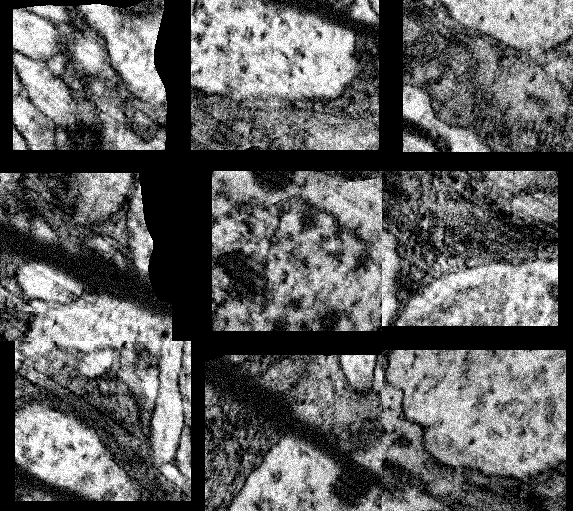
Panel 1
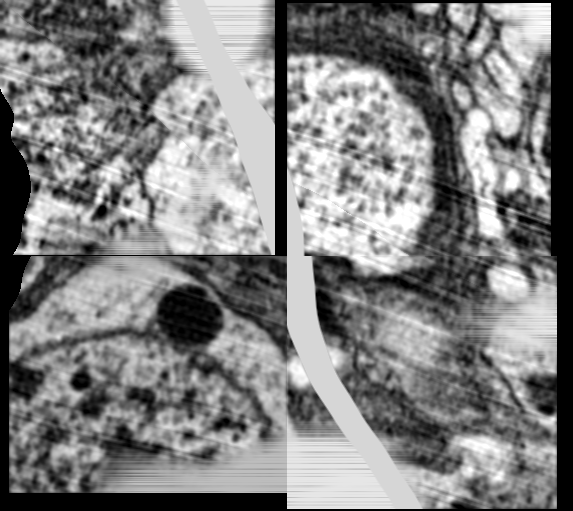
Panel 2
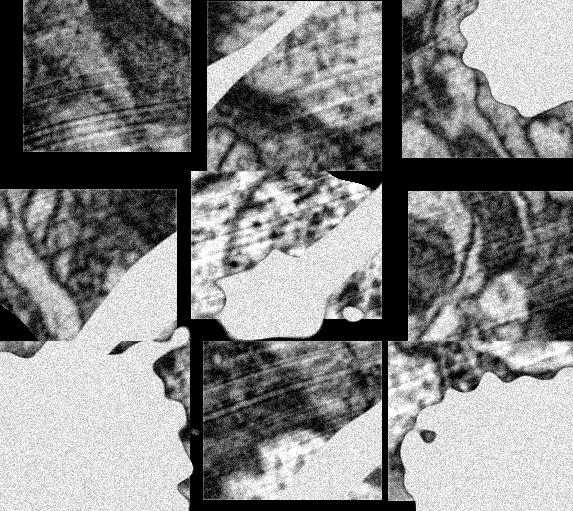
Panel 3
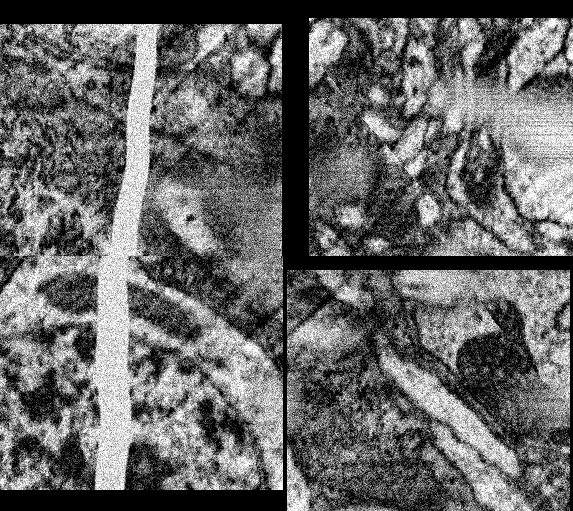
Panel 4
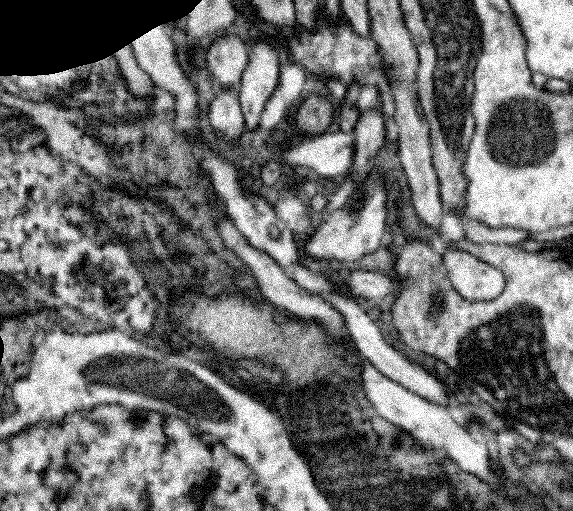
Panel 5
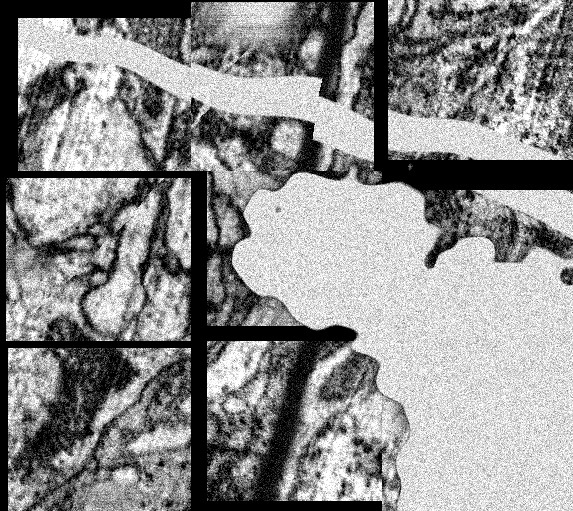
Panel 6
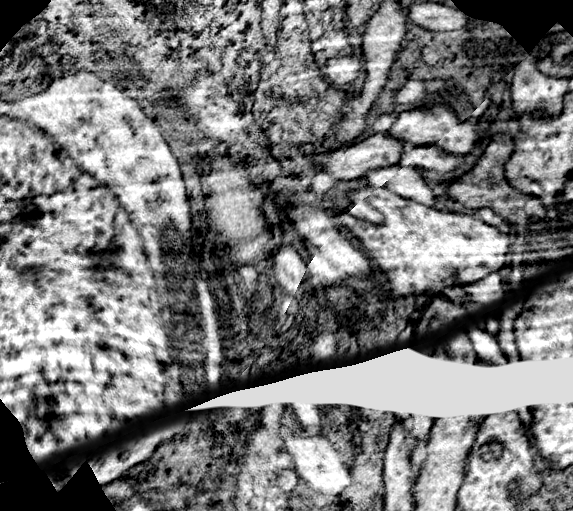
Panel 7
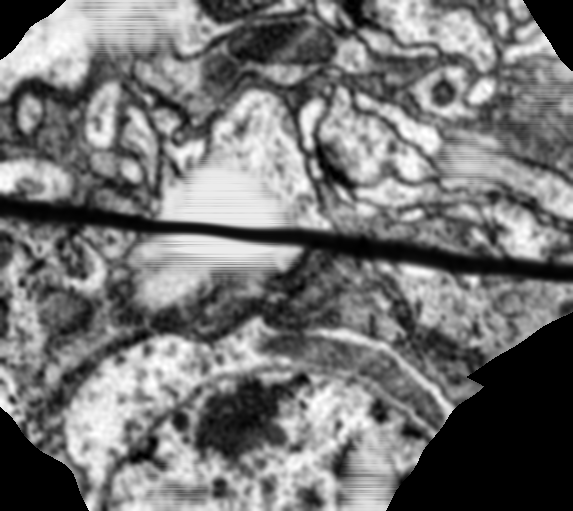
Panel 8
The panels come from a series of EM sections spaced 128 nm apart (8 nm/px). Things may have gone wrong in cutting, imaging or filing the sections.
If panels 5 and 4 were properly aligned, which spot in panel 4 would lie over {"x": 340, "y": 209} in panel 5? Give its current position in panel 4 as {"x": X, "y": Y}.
{"x": 387, "y": 201}

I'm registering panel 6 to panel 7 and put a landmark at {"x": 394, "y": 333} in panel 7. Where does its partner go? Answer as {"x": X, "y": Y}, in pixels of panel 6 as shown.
{"x": 225, "y": 294}

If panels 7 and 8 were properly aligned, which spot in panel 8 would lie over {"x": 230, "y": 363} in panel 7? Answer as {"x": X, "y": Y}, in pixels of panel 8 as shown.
{"x": 313, "y": 310}

